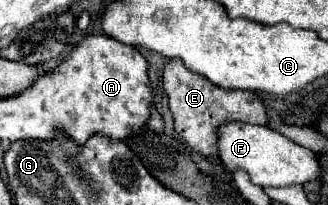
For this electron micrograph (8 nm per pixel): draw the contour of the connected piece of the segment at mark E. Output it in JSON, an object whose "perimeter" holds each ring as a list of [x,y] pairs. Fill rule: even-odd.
{"perimeter":[[[178,58],[170,60],[164,68],[164,90],[168,94],[168,104],[174,114],[174,128],[184,138],[188,146],[192,146],[196,152],[204,156],[216,156],[216,132],[222,122],[238,120],[246,124],[268,124],[266,108],[256,92],[246,90],[226,90],[204,76],[188,70]]]}

